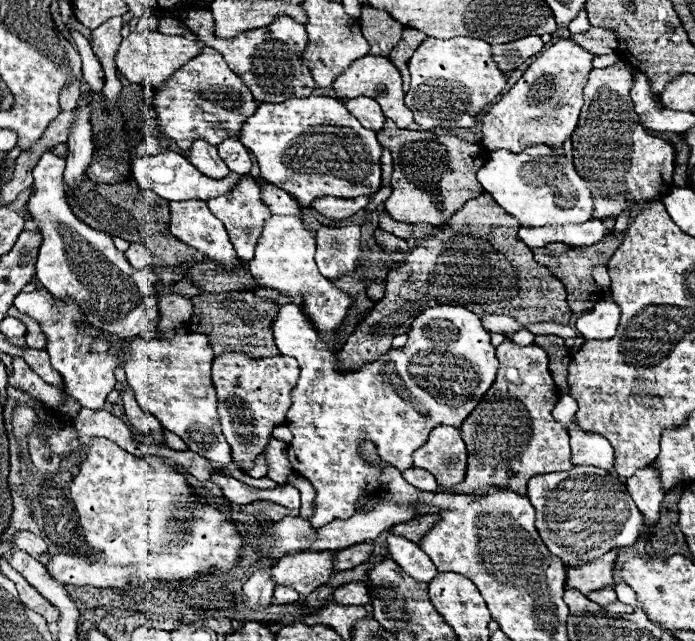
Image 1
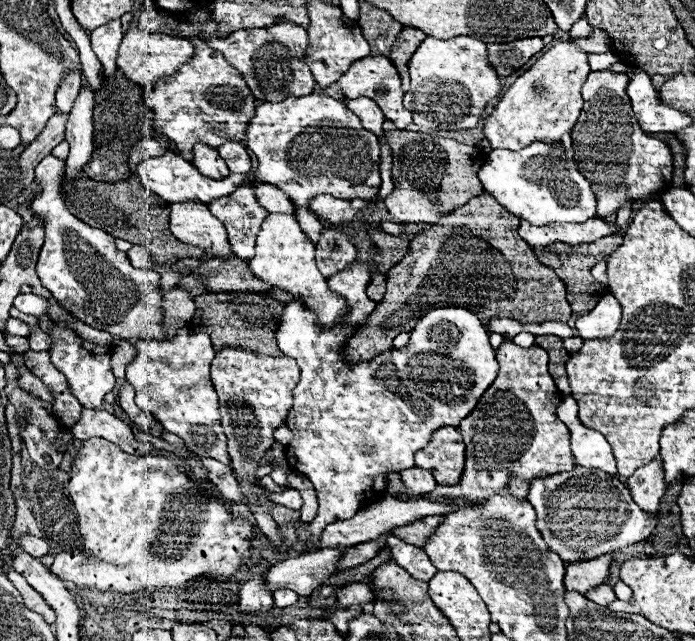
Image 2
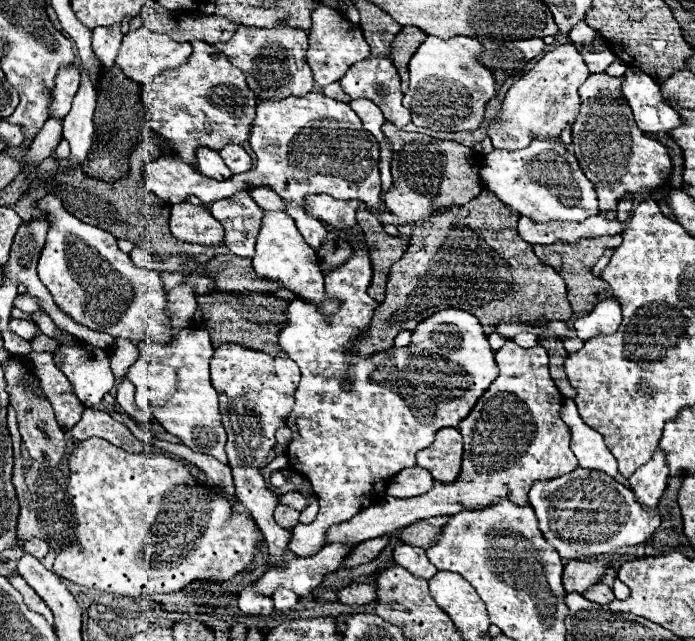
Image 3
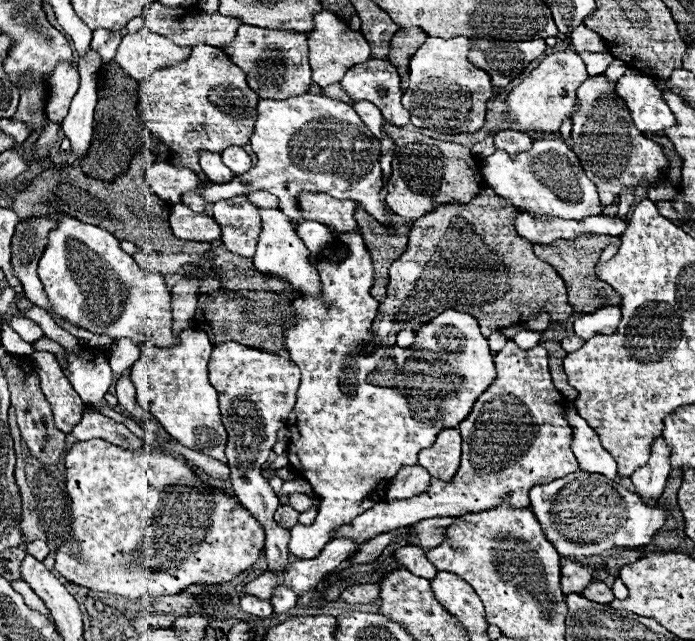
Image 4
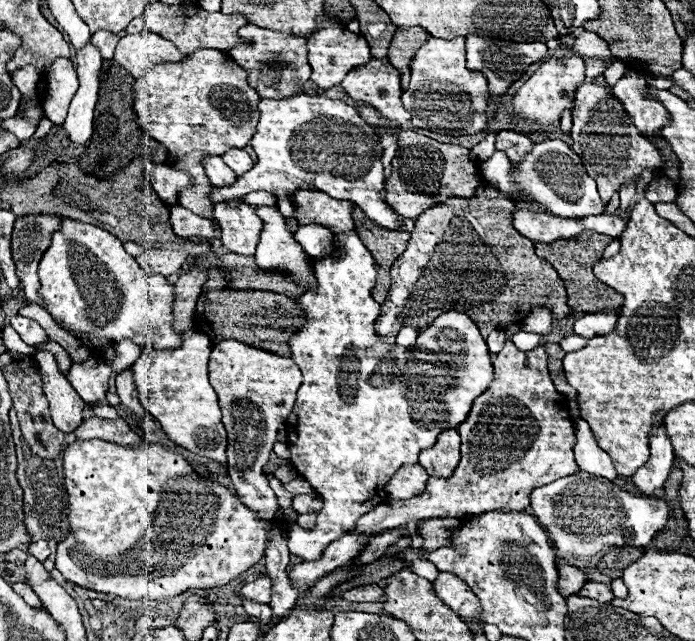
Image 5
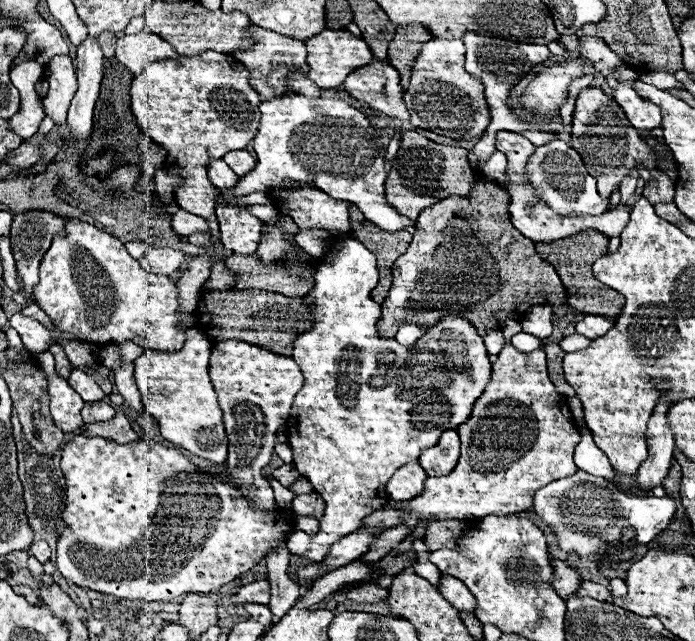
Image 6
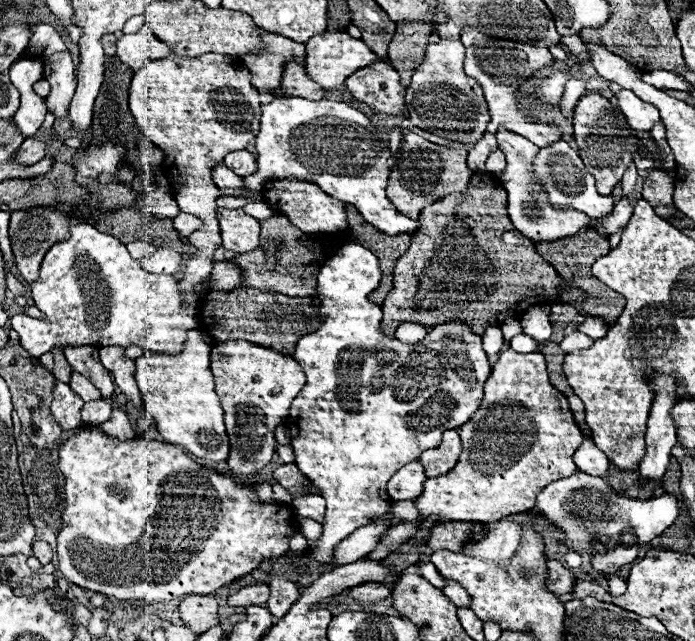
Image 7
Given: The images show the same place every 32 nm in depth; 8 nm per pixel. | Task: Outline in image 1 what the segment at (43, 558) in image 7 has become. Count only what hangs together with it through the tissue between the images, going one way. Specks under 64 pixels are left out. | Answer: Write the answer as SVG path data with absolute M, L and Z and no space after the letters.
M18 532L12 542L16 548L28 552L30 556L40 556L40 554L46 554L46 550L48 550L46 542L32 532Z

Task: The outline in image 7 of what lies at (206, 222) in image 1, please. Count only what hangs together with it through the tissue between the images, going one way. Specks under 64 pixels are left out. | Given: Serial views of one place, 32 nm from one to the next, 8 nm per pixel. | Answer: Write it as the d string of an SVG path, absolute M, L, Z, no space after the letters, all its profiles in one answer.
M180 212L172 222L174 222L174 228L180 232L180 236L184 238L188 238L192 232L196 232L202 226L202 222L196 216L190 216L184 212Z

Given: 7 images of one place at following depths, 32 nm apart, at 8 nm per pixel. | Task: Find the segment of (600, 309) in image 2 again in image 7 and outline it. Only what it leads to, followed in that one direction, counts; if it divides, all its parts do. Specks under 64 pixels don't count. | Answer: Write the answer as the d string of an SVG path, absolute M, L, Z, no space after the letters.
M586 318L584 324L578 326L580 332L584 332L586 336L598 340L600 336L604 336L608 332L608 326L606 324L600 324L600 318Z

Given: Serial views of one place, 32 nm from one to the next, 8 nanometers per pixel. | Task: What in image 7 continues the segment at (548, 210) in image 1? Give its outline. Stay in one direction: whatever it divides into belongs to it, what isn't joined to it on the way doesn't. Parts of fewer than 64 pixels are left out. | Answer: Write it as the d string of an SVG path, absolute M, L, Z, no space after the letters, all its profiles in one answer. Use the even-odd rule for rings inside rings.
M560 140L548 148L540 148L536 160L534 160L534 172L536 178L544 184L548 198L552 206L572 206L580 212L584 212L592 220L600 220L604 216L610 216L614 212L614 198L612 196L600 196L594 186L594 178L582 164L580 156L568 146L568 142ZM494 150L486 160L486 172L492 172L492 176L500 178L504 172L504 166L506 166L506 160L504 160L504 154L500 150Z

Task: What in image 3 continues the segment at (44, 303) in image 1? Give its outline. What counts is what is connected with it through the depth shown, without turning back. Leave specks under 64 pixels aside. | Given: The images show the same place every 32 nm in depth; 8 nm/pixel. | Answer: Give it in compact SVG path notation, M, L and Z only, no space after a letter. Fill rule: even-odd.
M20 294L20 296L16 296L16 300L14 300L14 306L16 306L16 308L20 308L22 312L26 312L26 314L40 310L38 302L36 302L32 296L28 296L28 294ZM78 342L76 346L60 346L58 352L54 354L54 360L56 360L58 368L62 368L62 372L70 380L76 396L80 396L80 402L86 408L102 406L104 394L110 392L110 388L114 386L114 376L112 376L112 370L110 370L108 350L96 348L96 346L90 346L90 344L80 346L80 342Z

